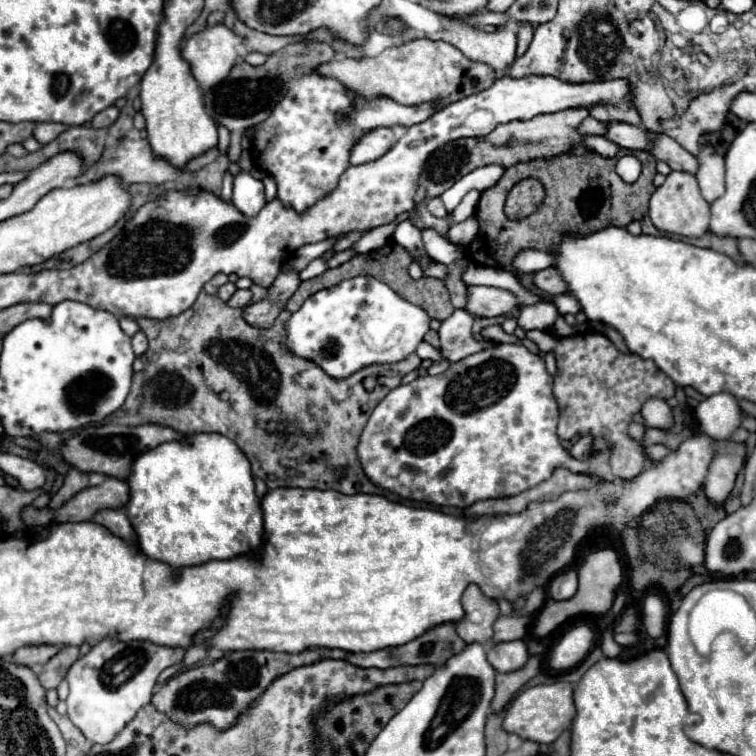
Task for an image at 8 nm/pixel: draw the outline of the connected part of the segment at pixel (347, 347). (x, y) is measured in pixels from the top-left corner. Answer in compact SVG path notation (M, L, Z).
M355 276L351 280L343 280L337 286L319 290L317 294L309 296L303 302L303 306L287 320L285 328L287 328L287 346L297 356L313 360L333 378L347 378L365 366L399 362L411 352L415 352L415 348L429 330L429 322L431 318L423 308L403 300L385 282L373 276Z

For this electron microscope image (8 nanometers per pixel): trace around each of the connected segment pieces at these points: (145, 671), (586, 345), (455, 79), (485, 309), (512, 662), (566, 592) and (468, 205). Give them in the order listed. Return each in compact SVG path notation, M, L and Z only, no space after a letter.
M111 636L103 638L67 672L67 716L91 744L109 744L151 702L159 674L181 662L183 652L183 648L159 646L147 640L115 642Z
M529 330L527 338L533 340L541 352L553 352L557 358L557 374L553 396L559 404L559 440L571 440L575 436L593 436L593 452L611 448L611 470L619 478L633 478L643 470L643 444L629 436L631 418L641 412L641 406L651 398L671 398L675 384L665 376L651 360L643 360L637 354L621 354L615 344L595 332L575 334L567 338L551 336L551 332Z
M411 40L407 44L399 44L395 48L383 50L379 56L369 58L363 56L361 60L335 60L327 62L321 68L317 68L319 74L337 78L341 84L345 84L349 90L365 96L387 96L393 98L399 104L417 106L423 102L437 104L435 110L441 110L443 106L449 106L457 100L463 100L465 96L483 92L485 88L493 86L497 80L497 72L489 68L489 64L473 64L473 60L465 60L457 48L451 44L445 44L443 40Z
M469 286L467 288L467 310L471 314L493 318L493 316L507 316L521 308L517 296L509 290L501 288L487 288L487 286Z
M523 640L493 644L487 650L487 660L497 672L513 672L513 668L523 668L529 660L529 652Z
M567 568L561 574L557 574L549 584L549 596L553 600L569 600L577 592L577 572L575 568Z
M469 192L461 204L451 212L451 224L459 224L469 220L471 216L475 216L475 208L477 208L477 200L479 200L479 192Z

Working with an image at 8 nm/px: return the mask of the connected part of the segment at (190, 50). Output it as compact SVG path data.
M219 22L215 26L205 26L201 32L183 40L181 56L183 56L183 60L189 62L193 78L197 80L199 88L207 92L209 88L213 88L213 84L219 84L221 80L225 80L225 76L229 76L229 68L233 68L233 64L237 64L241 60L241 54L237 50L243 44L245 44L243 36L235 34L231 28L227 28L223 22Z

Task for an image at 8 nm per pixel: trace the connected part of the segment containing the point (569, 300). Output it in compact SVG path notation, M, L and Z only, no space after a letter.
M559 294L559 296L553 300L553 304L557 306L557 310L559 310L561 314L567 314L567 312L577 314L577 312L581 310L581 304L579 304L571 294Z

